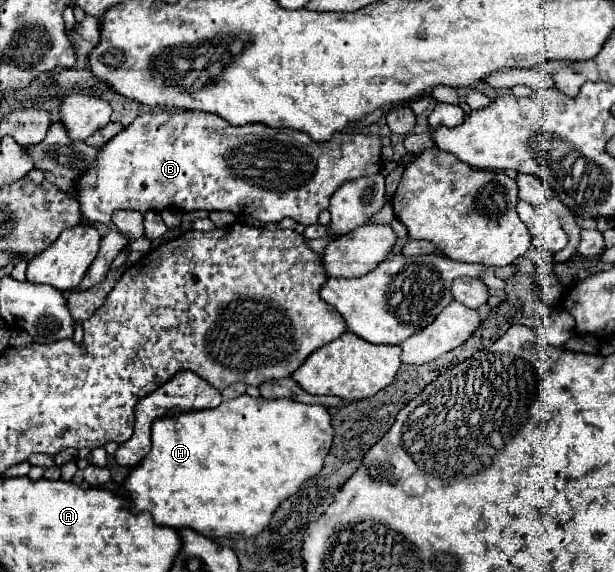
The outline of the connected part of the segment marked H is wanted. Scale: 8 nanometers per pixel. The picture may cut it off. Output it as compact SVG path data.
M241 395L233 401L223 401L215 409L187 411L155 419L151 451L131 469L129 477L123 481L123 489L129 505L137 511L151 513L157 525L173 529L189 527L209 539L233 535L253 537L269 525L273 511L291 497L305 479L311 479L321 471L331 441L331 415L323 405Z

